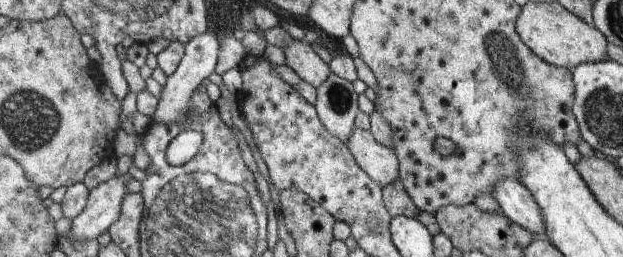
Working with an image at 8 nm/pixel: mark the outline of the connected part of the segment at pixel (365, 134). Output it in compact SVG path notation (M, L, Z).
M354 126L346 145L358 164L383 187L399 179L398 157L394 149L378 141L370 131Z

